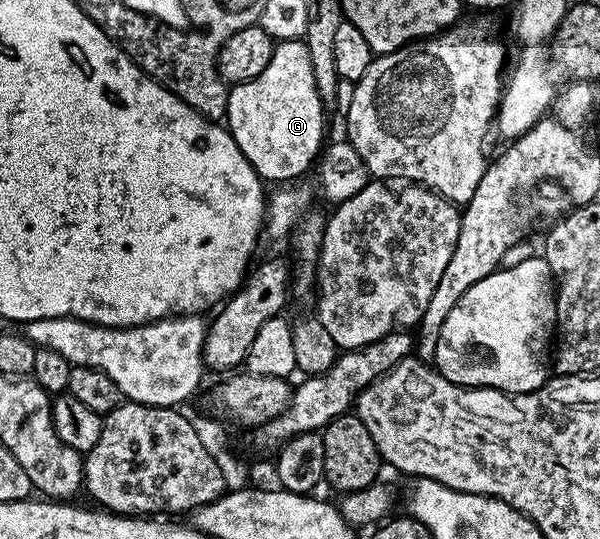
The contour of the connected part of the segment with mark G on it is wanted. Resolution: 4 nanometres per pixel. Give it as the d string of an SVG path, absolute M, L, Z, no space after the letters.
M305 39L279 40L272 50L272 58L268 66L264 66L261 74L256 74L243 84L235 84L226 93L225 127L232 134L236 146L248 158L248 162L261 176L263 181L282 180L278 182L294 182L297 176L302 176L319 159L324 148L322 135L326 132L322 99L316 90L316 77L312 74L312 57L308 55Z

